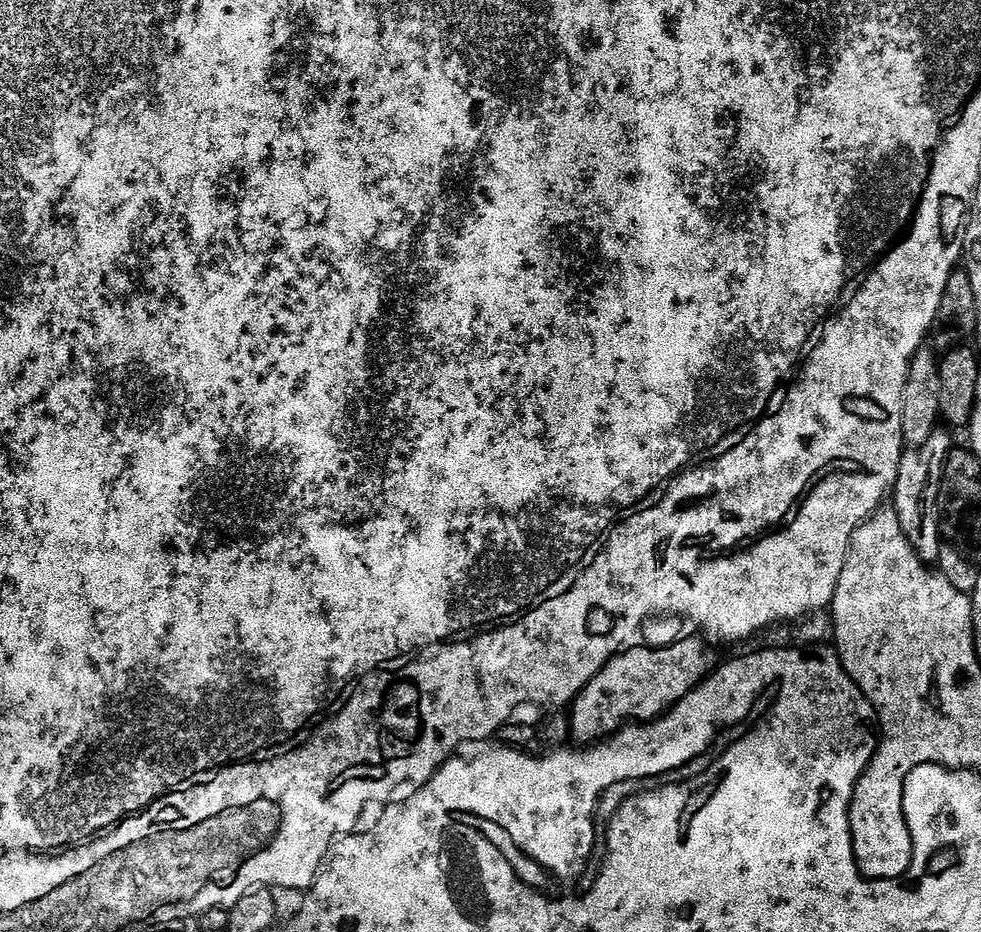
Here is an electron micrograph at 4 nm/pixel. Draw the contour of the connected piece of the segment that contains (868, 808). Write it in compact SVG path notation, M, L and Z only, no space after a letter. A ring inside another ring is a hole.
M881 712L876 720L880 726L876 750L855 786L848 809L852 858L857 872L864 879L899 880L907 875L911 864L912 839L904 817L904 783L915 764L910 756L904 756L904 752L888 748L892 738L892 719Z

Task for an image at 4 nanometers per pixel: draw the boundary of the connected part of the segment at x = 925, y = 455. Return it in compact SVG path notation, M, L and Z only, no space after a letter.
M936 430L920 448L905 451L901 455L900 469L896 475L894 491L890 496L890 500L896 503L894 511L900 520L900 525L904 527L909 540L912 541L912 547L917 549L924 558L928 558L928 555L931 557L938 548L938 525L929 515L930 493L934 488L934 477L941 471L944 457L948 455L953 444L954 441L946 433Z

